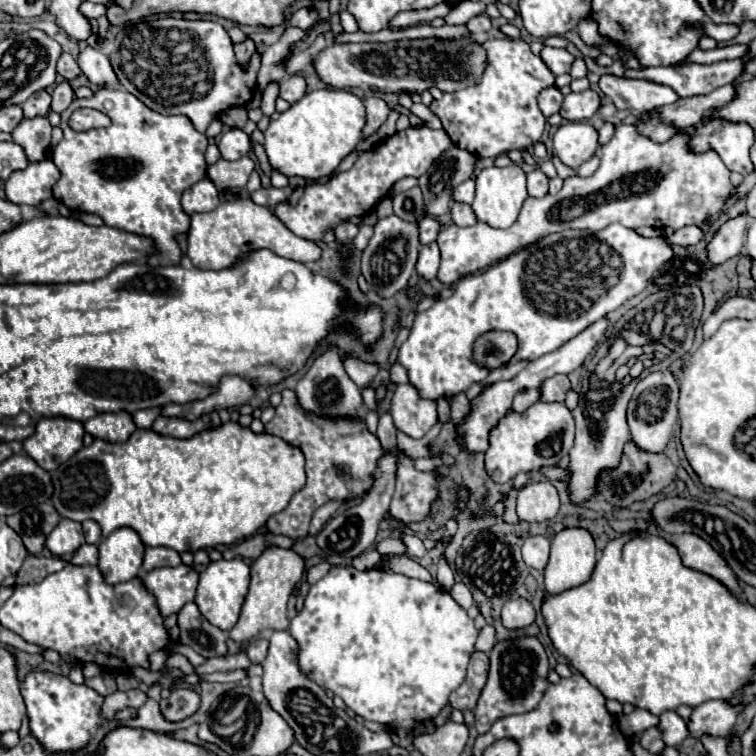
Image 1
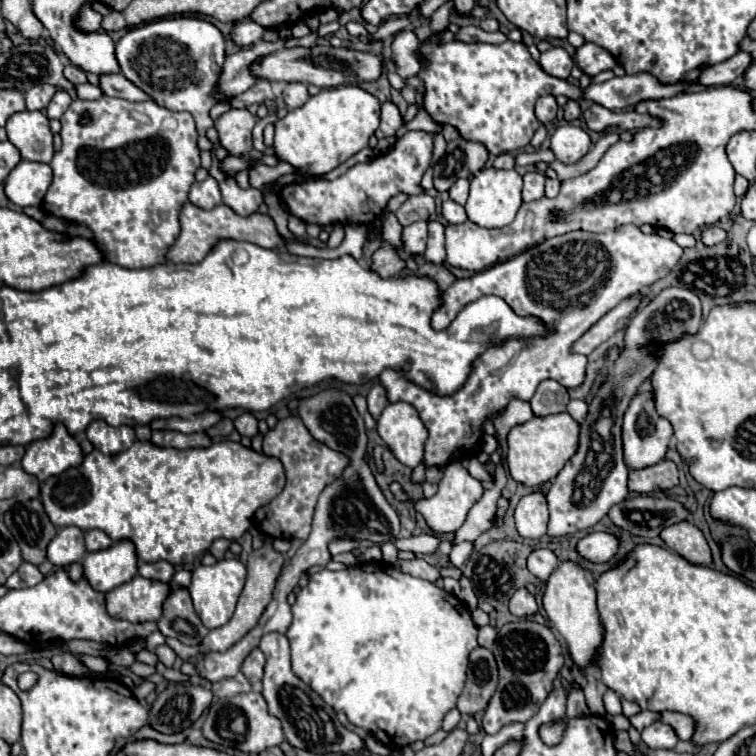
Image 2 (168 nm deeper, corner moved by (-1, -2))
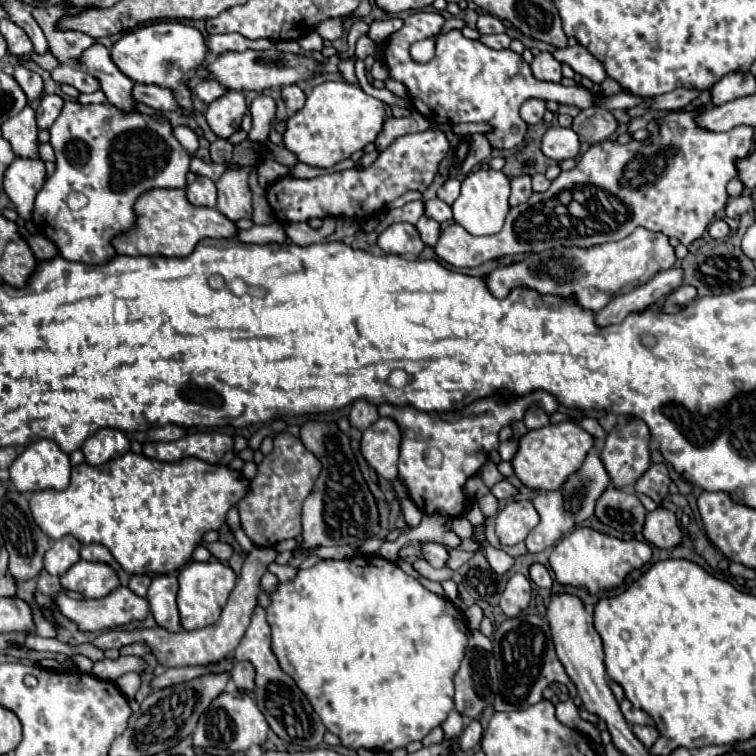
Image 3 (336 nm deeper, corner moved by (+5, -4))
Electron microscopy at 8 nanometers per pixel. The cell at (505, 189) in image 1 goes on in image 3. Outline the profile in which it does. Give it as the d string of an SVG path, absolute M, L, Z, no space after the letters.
M496 170L470 172L462 182L462 192L460 192L458 200L452 204L454 220L466 232L470 232L474 236L496 234L504 226L506 214L510 210L508 196L510 196L510 180L508 180L508 176L504 172L496 172Z

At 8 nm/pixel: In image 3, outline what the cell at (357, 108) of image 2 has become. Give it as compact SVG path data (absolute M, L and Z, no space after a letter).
M324 82L312 90L304 108L288 118L284 146L296 154L298 162L314 168L332 168L374 142L382 130L384 116L384 102L368 96L362 88L348 82Z

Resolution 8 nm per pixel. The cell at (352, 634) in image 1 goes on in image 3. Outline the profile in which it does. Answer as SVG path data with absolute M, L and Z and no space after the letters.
M364 554L354 556L346 560L324 560L312 568L300 570L294 582L280 584L278 590L270 596L272 604L266 610L268 624L272 628L272 650L280 662L280 668L298 684L298 688L306 694L312 708L324 722L324 726L336 734L342 740L342 746L348 748L372 748L374 752L392 752L396 748L406 748L414 740L422 740L432 728L440 726L448 712L454 708L454 674L460 668L460 662L464 658L466 642L468 642L468 628L464 624L464 614L454 608L448 600L442 596L430 592L420 584L418 578L402 572L394 562Z

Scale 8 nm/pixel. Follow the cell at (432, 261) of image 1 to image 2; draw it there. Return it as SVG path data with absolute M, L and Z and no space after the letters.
M428 220L428 248L424 252L426 260L434 264L442 264L446 258L444 252L444 226L436 220Z

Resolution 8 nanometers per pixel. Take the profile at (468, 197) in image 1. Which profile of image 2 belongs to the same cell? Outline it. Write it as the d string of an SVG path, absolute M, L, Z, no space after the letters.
M460 178L460 180L448 190L450 198L452 198L454 202L458 202L458 204L464 204L466 198L468 198L468 186L470 186L470 182L468 182L466 178Z

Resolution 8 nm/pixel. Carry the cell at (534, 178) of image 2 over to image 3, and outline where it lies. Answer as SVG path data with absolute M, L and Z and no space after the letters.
M520 174L512 178L512 194L510 194L510 206L522 204L532 196L532 178L528 174Z

